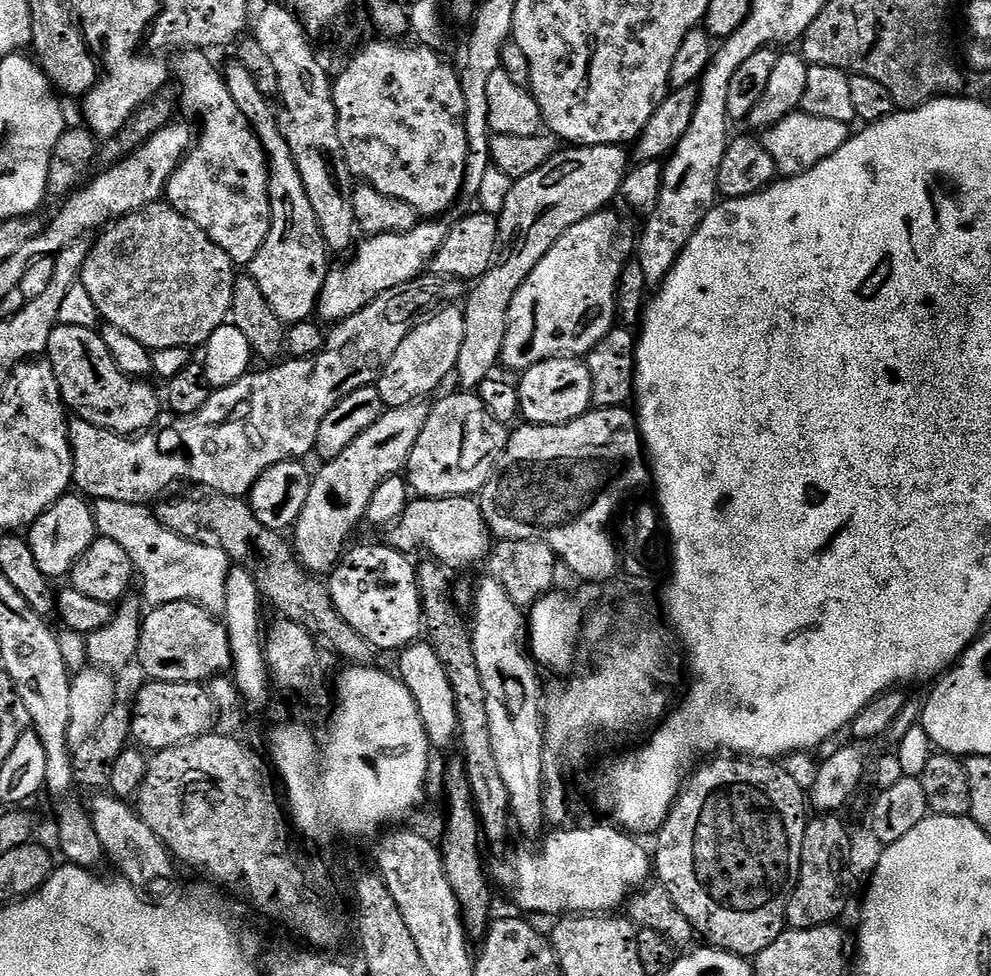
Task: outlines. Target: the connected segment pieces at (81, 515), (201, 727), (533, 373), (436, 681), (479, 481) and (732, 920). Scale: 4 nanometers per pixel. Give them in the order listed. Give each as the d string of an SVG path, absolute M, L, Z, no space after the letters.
M65 494L42 513L31 528L27 529L26 539L30 550L34 550L34 559L38 562L42 574L50 578L67 577L74 562L86 554L86 550L97 539L96 513L93 505L83 495Z
M148 680L141 686L131 710L132 740L152 754L186 744L199 736L207 736L218 720L218 705L204 684Z
M555 356L521 373L517 388L521 417L530 424L558 426L584 416L593 407L590 370L583 359Z
M417 642L408 645L399 653L400 672L398 679L410 690L410 698L414 698L414 706L418 706L418 715L422 718L422 726L426 726L428 743L433 749L448 748L457 743L460 727L458 726L458 708L454 706L454 690L450 686L450 678L446 675L446 668L442 666L442 661L438 659L438 654L434 654L432 645L427 642Z
M468 390L457 391L457 396L448 396L431 405L428 421L414 442L414 450L408 459L406 479L408 487L417 497L425 500L441 500L455 496L471 496L483 492L486 482L493 479L496 464L504 453L506 443L505 425L494 422L494 418L482 406L479 395Z
M724 754L719 758L712 758L705 768L700 768L696 773L693 771L691 775L687 777L686 783L681 787L680 794L676 798L676 803L673 804L670 811L668 811L668 816L664 820L664 824L660 827L658 833L658 839L660 841L656 844L656 852L654 848L654 872L658 877L660 875L659 883L666 889L670 894L670 898L674 898L674 906L678 906L678 910L682 910L682 914L686 914L686 918L692 923L693 933L697 937L705 936L707 943L713 948L720 948L723 952L732 952L736 956L742 956L745 958L755 958L759 952L766 950L766 946L770 946L770 942L774 942L774 938L781 936L786 930L786 921L784 915L786 914L786 906L788 905L788 896L792 893L792 886L795 880L798 878L798 870L800 869L800 859L802 858L802 838L806 834L806 826L808 825L810 819L810 808L806 803L806 792L802 787L800 789L800 784L787 772L784 768L779 768L779 763L773 762L771 760L758 760L755 758L737 758L732 754Z

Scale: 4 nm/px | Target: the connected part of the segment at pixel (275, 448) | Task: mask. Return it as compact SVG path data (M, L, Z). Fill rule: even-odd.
M421 274L394 290L383 292L374 298L374 302L358 310L358 314L340 321L327 333L324 349L317 356L288 358L279 366L265 367L268 368L265 372L249 371L232 385L215 389L198 414L161 415L148 431L131 438L107 432L79 418L69 419L68 441L72 447L72 479L75 487L93 501L113 500L119 504L141 506L155 505L167 493L164 491L175 484L197 484L200 488L208 488L204 490L212 494L247 497L254 482L258 482L260 475L270 470L270 466L278 466L287 460L300 460L315 449L322 418L326 418L326 414L330 414L330 410L334 410L342 398L354 394L354 390L373 387L390 358L394 358L398 346L406 342L417 324L424 323L443 304L459 305L465 296L465 281Z

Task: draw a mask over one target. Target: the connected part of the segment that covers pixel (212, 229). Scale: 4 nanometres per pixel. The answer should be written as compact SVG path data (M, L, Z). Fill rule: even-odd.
M184 50L175 57L180 104L186 115L200 119L200 128L198 124L198 143L170 178L166 200L226 250L233 265L248 266L270 234L268 165L250 122L230 98L221 69L216 69L208 56L204 50Z

